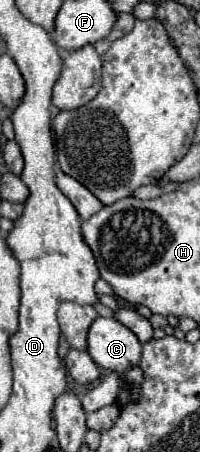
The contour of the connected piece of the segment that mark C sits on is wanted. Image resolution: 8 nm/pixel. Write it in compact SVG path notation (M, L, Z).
M97 318L89 328L89 354L99 368L125 374L139 364L141 342L115 318Z

